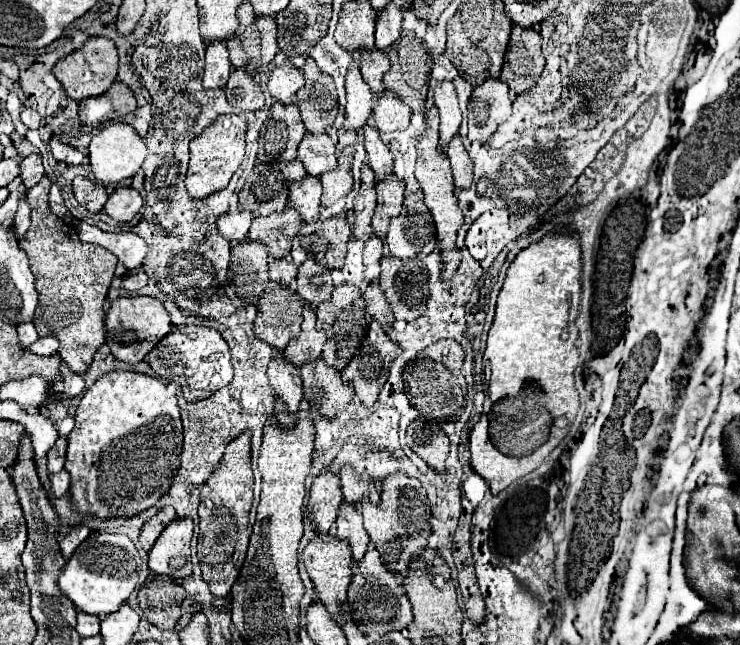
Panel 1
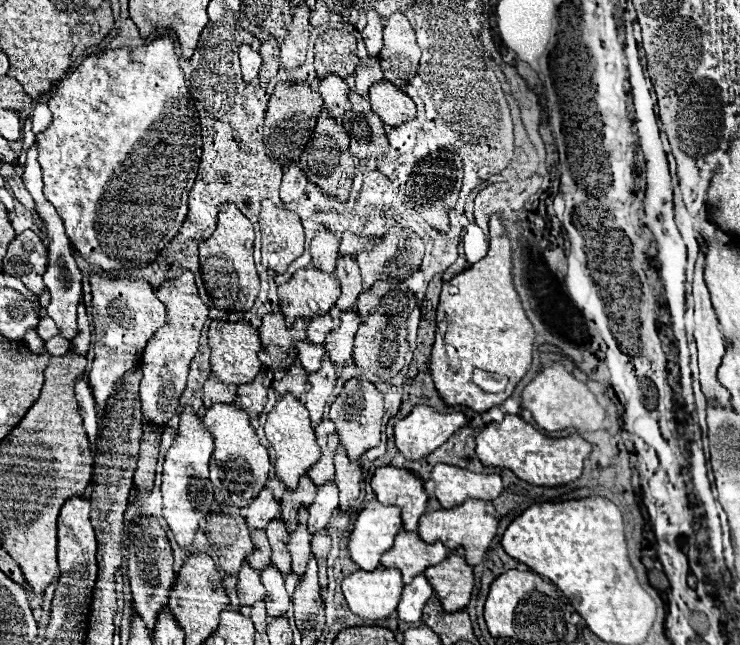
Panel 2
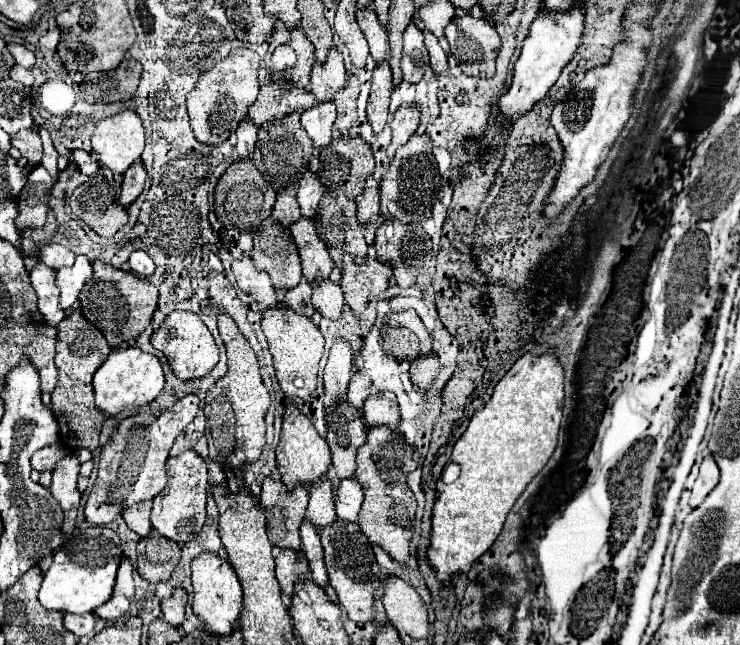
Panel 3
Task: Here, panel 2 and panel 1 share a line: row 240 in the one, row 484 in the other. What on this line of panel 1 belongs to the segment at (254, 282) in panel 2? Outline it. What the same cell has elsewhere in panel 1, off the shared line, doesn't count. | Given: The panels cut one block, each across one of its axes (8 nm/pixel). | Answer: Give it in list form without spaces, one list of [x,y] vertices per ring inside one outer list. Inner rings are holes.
[[[246,430],[238,434],[224,450],[218,468],[202,484],[200,492],[200,534],[198,534],[198,560],[202,568],[202,578],[208,582],[214,596],[226,598],[232,584],[238,578],[242,562],[246,558],[250,526],[248,512],[252,506],[252,468],[250,468],[250,438]]]

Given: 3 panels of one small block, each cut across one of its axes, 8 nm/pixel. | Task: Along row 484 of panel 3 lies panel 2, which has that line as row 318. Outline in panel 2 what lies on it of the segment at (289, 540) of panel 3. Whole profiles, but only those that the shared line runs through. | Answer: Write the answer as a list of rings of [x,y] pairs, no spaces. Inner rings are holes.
[[[270,312],[262,316],[260,326],[262,350],[258,352],[262,364],[270,370],[286,370],[298,356],[296,342],[306,340],[306,320],[294,320],[292,326],[286,326],[284,314]]]

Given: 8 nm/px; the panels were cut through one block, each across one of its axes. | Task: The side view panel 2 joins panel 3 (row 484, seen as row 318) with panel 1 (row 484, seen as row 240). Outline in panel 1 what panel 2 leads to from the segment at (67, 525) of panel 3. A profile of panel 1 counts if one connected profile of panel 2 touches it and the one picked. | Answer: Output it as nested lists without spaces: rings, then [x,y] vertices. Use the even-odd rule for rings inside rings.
[[[60,470],[56,474],[50,474],[50,492],[54,498],[62,498],[70,488],[70,474],[66,470]]]

